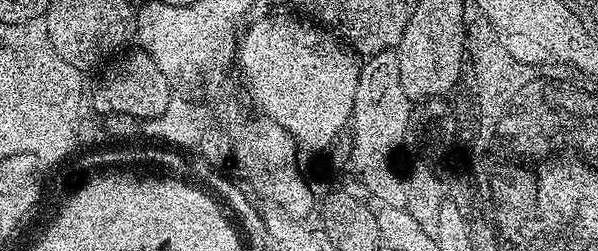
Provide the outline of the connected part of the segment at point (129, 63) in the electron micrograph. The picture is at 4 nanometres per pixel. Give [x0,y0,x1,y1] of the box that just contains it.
[90,49,174,121]

